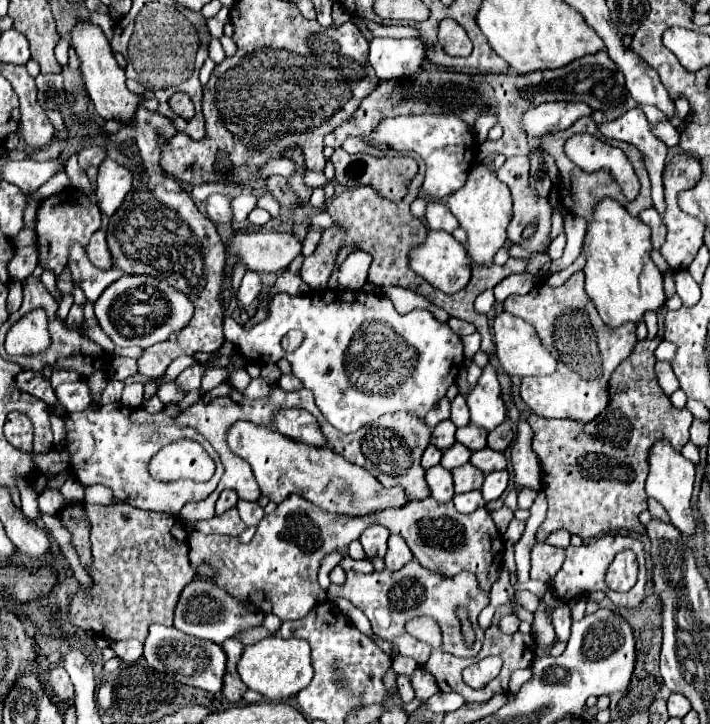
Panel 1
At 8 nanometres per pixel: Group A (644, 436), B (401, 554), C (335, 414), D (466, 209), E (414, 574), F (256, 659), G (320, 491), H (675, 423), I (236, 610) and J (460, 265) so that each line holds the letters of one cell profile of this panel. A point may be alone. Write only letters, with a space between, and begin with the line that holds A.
A H
B
C
D
E
F
G
I
J

